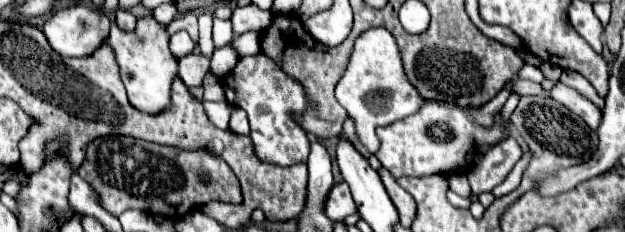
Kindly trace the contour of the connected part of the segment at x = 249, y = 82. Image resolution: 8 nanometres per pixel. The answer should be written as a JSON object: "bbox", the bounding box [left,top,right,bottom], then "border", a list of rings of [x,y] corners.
{"bbox":[223,53,309,167],"border":[[[261,53],[253,57],[241,57],[235,69],[223,79],[223,89],[231,105],[247,111],[251,139],[257,155],[263,161],[283,167],[307,161],[309,139],[303,127],[299,127],[299,123],[291,119],[291,113],[303,111],[303,107],[307,107],[309,101],[303,93],[303,87],[299,87],[299,83],[295,83],[293,79],[287,79],[287,75],[275,63],[271,63],[269,57]]]}

